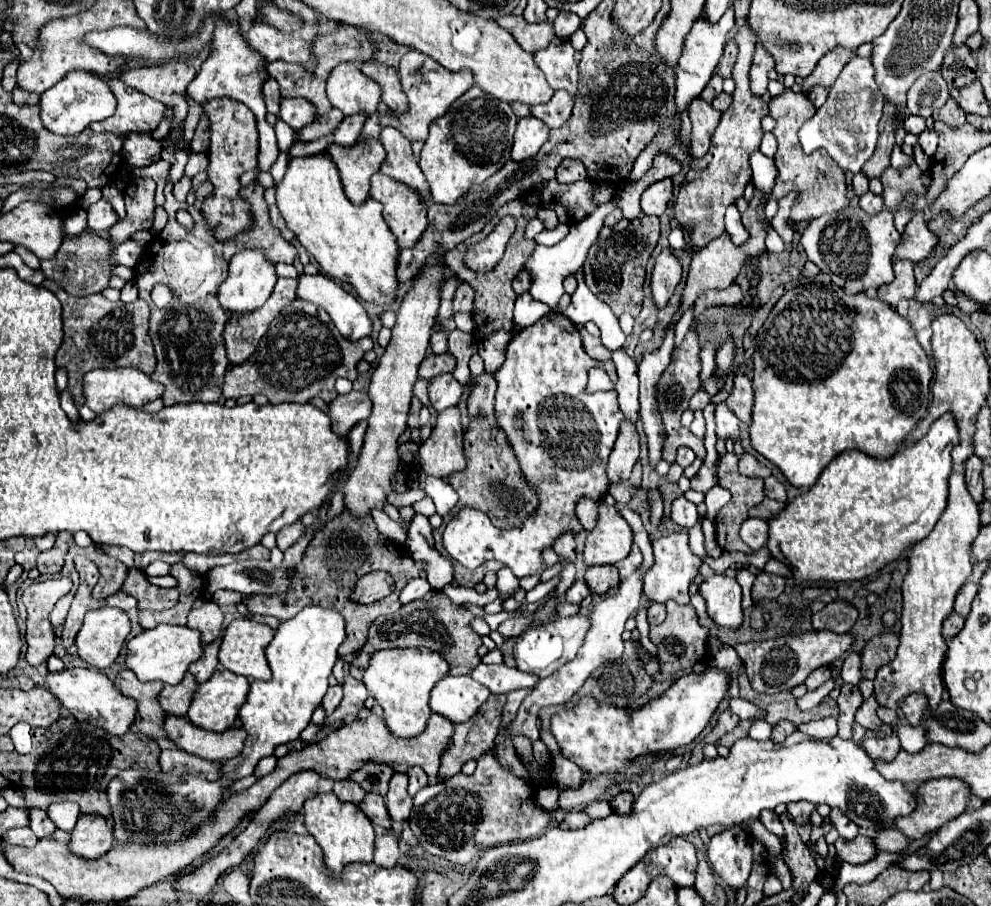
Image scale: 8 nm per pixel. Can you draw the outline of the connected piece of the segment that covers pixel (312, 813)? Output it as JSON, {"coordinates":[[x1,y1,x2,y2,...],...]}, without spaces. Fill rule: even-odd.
{"coordinates":[[332,792,314,796,304,804,304,824,314,840,324,850,324,862,332,872,342,872,352,862,372,862,374,858,374,828,368,816,352,802,340,802]]}

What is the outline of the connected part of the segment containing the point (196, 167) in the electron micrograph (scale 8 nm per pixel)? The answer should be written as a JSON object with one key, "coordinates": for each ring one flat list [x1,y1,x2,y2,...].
{"coordinates":[[190,152,190,160,186,164,186,176,192,178,192,176,196,176,198,172,202,172,206,168,208,168,206,154,202,154,202,152]]}

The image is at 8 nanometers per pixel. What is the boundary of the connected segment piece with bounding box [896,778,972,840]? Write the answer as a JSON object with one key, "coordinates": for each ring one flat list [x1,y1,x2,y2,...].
{"coordinates":[[938,778,938,780,930,780,926,784,922,784,918,788,918,796,920,796,920,806,908,816,908,818,902,818,898,824,900,832,904,836,908,836,910,840,920,840,922,836,926,834,932,834,932,832,938,832,946,822,958,818,960,814,964,814,972,794,970,794,970,788,964,780,960,778]]}

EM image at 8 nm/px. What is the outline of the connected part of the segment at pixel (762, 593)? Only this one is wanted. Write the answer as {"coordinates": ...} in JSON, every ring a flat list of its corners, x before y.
{"coordinates":[[760,572,756,576,754,586,752,586,752,600,756,604,764,602,764,600,774,600,774,598,778,598,784,592,784,584,786,584,784,578,776,576,776,574]]}

